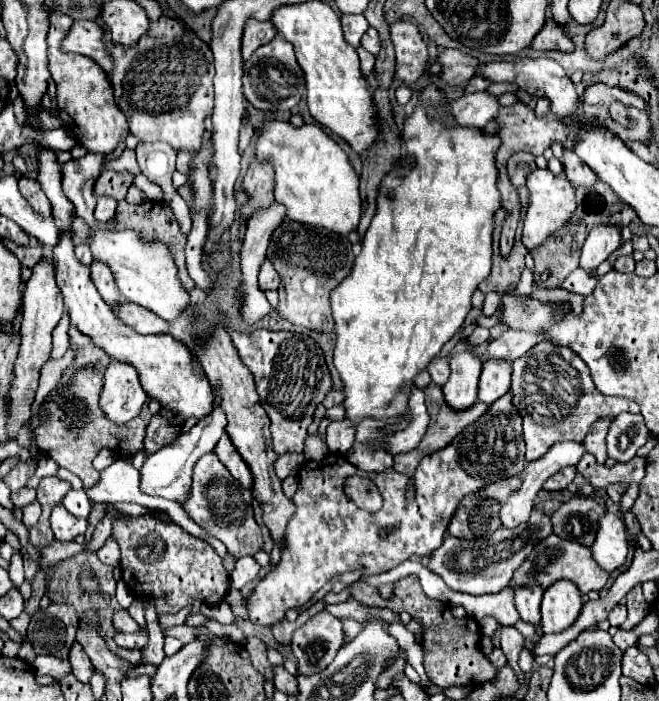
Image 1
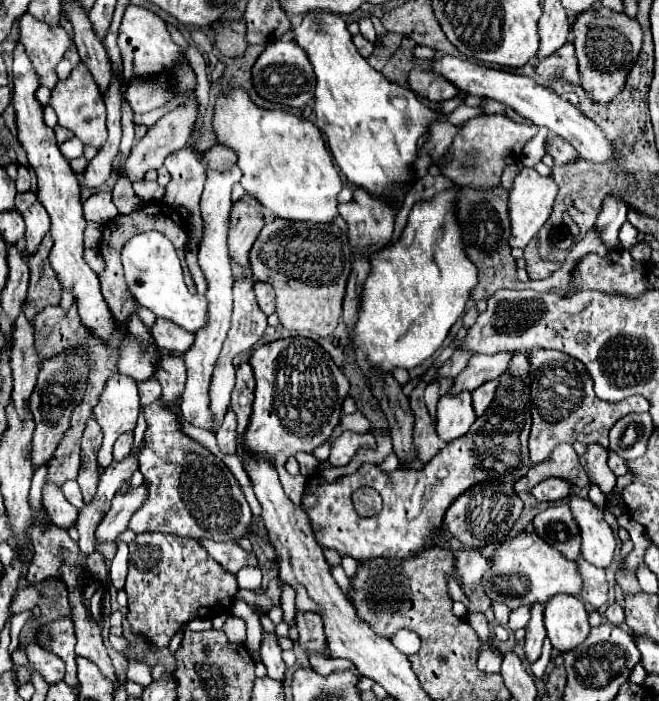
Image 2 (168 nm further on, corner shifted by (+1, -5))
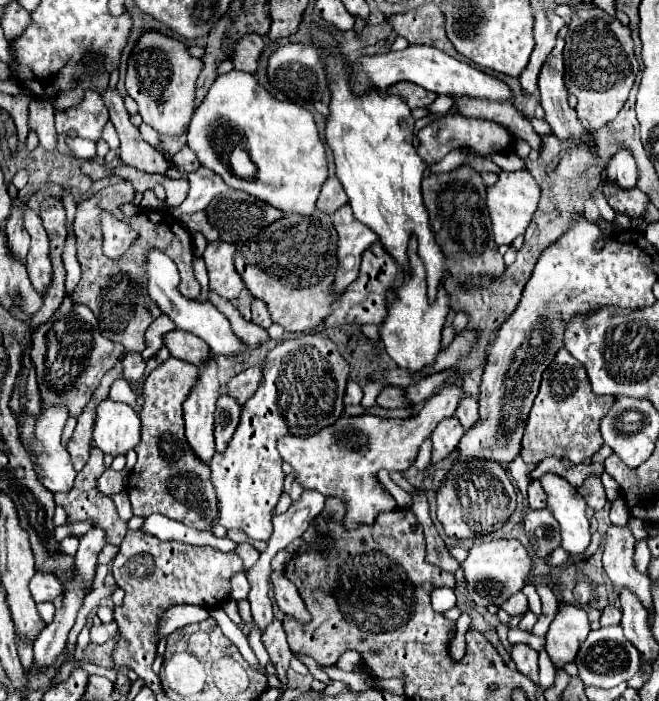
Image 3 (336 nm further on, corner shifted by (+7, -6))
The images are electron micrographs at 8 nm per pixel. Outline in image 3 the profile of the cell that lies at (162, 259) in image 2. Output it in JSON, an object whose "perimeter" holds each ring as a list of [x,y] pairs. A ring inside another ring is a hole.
{"perimeter":[[[150,248],[146,252],[146,264],[144,264],[144,272],[148,276],[148,298],[160,308],[162,314],[170,316],[176,324],[176,328],[192,332],[194,336],[202,338],[216,354],[228,354],[228,356],[236,356],[242,354],[246,350],[246,346],[240,346],[238,336],[232,332],[230,322],[226,320],[226,316],[222,312],[218,312],[210,302],[196,302],[190,300],[186,296],[182,296],[182,292],[178,290],[180,286],[180,272],[176,268],[176,264],[158,248]]]}

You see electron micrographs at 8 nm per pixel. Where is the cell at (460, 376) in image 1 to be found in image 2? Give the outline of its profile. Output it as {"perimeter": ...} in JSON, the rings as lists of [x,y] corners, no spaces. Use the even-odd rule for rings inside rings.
{"perimeter":[[[462,393],[456,397],[444,395],[438,401],[438,417],[436,417],[438,437],[446,443],[454,441],[462,433],[468,433],[470,425],[476,421],[470,393]]]}

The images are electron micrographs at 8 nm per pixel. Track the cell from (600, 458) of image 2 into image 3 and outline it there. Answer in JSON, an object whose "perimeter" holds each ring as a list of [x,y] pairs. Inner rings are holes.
{"perimeter":[[[588,476],[588,478],[584,480],[584,484],[578,488],[578,492],[584,496],[586,504],[588,504],[594,512],[602,510],[602,508],[606,506],[606,502],[608,502],[608,500],[606,500],[604,486],[602,486],[600,478],[596,478],[596,476]]]}

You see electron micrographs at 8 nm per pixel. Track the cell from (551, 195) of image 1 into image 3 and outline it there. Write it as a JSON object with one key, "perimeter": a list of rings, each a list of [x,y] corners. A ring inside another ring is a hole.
{"perimeter":[[[516,170],[516,172],[500,172],[500,180],[488,188],[488,206],[490,206],[490,218],[492,218],[492,230],[496,244],[512,244],[516,236],[522,236],[528,228],[540,200],[540,186],[534,182],[532,174],[528,170]]]}

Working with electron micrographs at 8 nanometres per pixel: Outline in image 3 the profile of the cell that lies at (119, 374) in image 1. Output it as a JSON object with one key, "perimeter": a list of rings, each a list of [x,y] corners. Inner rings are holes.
{"perimeter":[[[106,398],[98,404],[96,422],[92,428],[92,442],[104,454],[126,454],[138,444],[140,418],[136,410],[124,402]]]}

